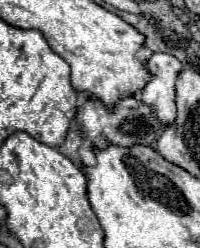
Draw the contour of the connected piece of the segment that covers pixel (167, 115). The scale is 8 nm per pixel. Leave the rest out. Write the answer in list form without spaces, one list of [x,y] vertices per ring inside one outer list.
[[[153,53],[145,61],[145,69],[151,75],[151,79],[139,93],[139,99],[153,107],[161,123],[173,123],[175,119],[175,81],[183,69],[183,63],[171,53]]]

